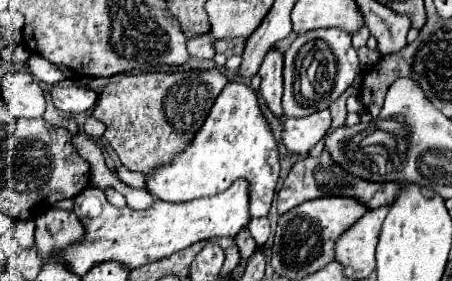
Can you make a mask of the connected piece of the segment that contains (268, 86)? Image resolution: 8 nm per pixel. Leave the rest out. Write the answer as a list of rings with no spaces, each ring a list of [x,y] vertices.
[[[270,51],[260,69],[258,69],[258,75],[262,77],[262,83],[260,83],[260,95],[264,99],[264,103],[268,105],[268,109],[280,119],[284,117],[284,111],[282,111],[282,105],[280,105],[280,97],[282,97],[282,53],[276,53],[276,51]]]

